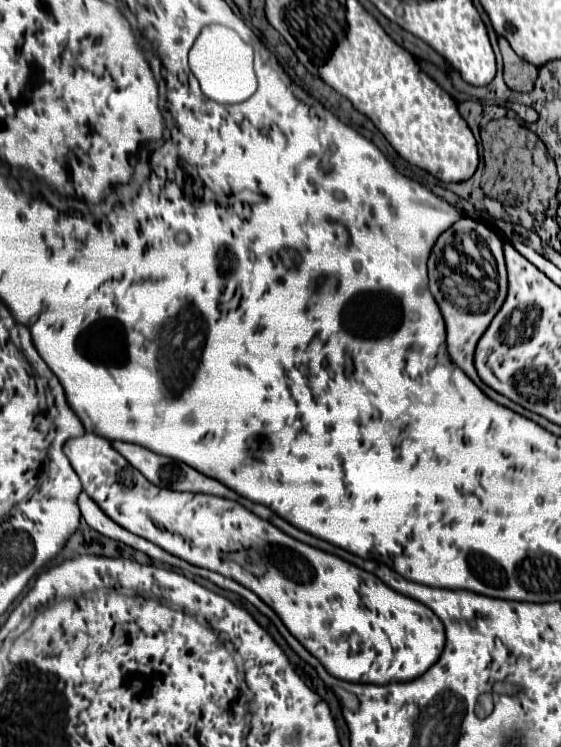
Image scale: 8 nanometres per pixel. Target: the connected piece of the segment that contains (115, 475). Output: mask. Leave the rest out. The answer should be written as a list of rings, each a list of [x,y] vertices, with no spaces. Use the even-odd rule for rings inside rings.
[[[85,434],[79,438],[71,438],[63,450],[73,470],[81,478],[83,490],[99,504],[99,508],[111,520],[115,520],[129,532],[157,544],[169,554],[175,554],[185,562],[191,562],[193,566],[201,566],[207,570],[215,570],[223,576],[235,578],[235,582],[259,594],[259,598],[263,598],[263,602],[267,602],[279,614],[291,634],[295,634],[295,638],[299,638],[299,642],[303,642],[303,646],[311,650],[311,654],[315,654],[315,658],[319,658],[325,670],[331,672],[335,678],[357,684],[409,682],[425,674],[439,660],[445,648],[443,622],[435,616],[435,612],[431,612],[431,608],[395,592],[393,588],[387,588],[375,574],[365,572],[341,560],[339,556],[333,556],[287,536],[271,522],[255,516],[233,500],[223,500],[219,496],[209,494],[171,492],[167,488],[153,486],[139,470],[135,470],[123,456],[119,456],[119,452],[111,446],[109,440],[101,436]],[[253,548],[261,548],[261,558],[257,554],[259,564],[255,572],[253,568],[249,570],[249,566],[255,564]]]

